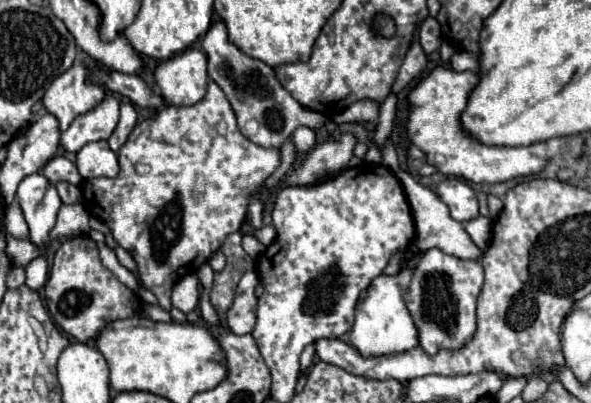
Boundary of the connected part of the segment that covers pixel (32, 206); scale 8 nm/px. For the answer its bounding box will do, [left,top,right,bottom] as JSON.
[18,173,62,245]

